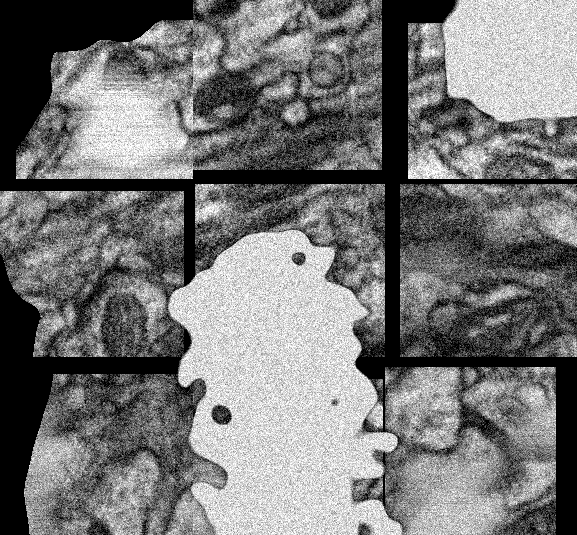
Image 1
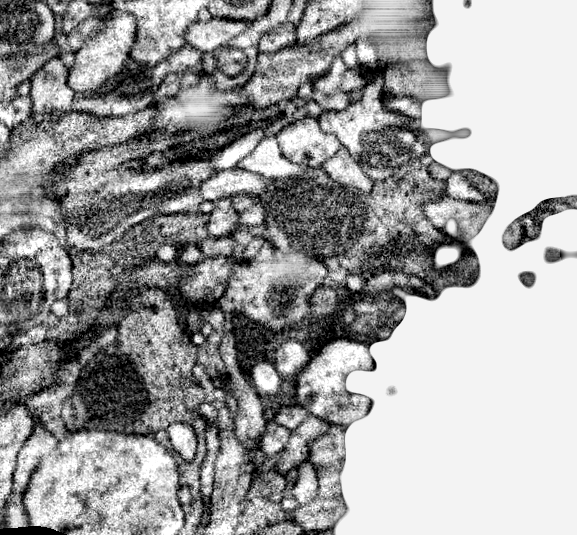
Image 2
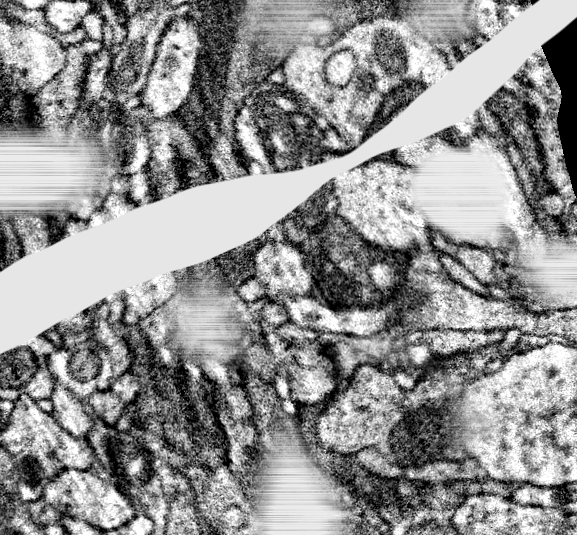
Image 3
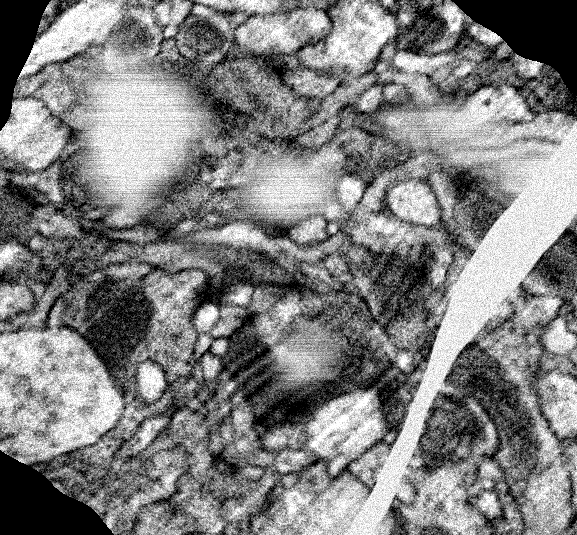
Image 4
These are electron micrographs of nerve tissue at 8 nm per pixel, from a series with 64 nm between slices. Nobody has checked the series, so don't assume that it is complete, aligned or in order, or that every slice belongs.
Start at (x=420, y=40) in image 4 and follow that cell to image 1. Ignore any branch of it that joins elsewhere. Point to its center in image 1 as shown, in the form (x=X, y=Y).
(x=336, y=2)

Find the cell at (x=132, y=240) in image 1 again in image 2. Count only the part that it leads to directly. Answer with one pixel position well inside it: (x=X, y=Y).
(x=48, y=208)

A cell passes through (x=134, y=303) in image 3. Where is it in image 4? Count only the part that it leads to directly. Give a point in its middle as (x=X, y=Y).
(x=413, y=201)

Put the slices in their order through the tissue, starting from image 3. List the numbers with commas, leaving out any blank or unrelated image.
3, 1, 2, 4

